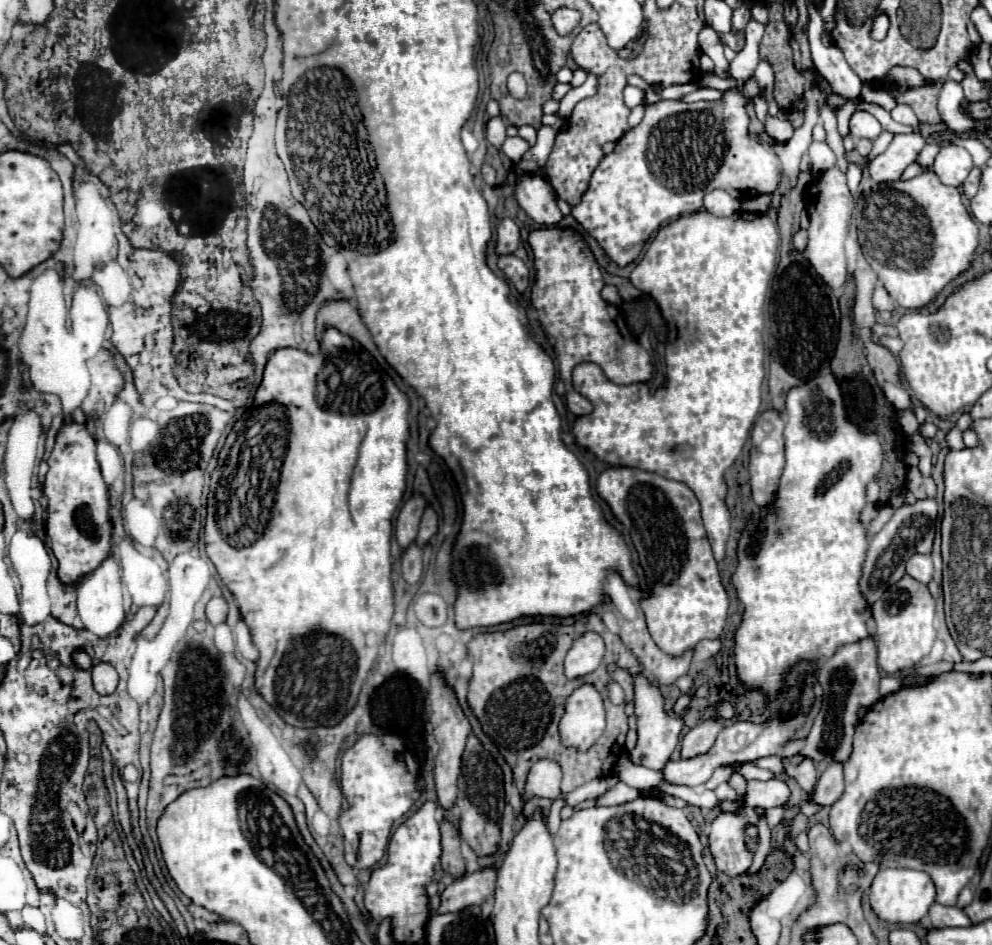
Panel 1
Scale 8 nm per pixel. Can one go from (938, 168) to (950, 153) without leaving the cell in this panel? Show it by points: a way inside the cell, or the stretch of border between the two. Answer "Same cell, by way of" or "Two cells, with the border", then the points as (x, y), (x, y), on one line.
Same cell, by way of (945, 161)

